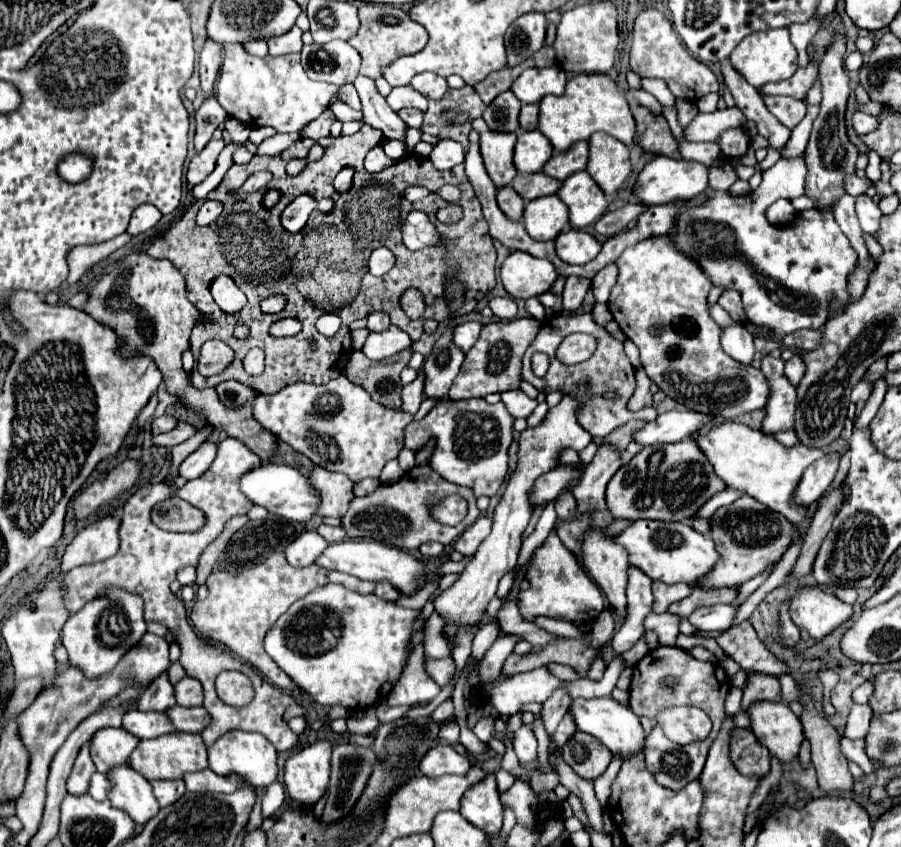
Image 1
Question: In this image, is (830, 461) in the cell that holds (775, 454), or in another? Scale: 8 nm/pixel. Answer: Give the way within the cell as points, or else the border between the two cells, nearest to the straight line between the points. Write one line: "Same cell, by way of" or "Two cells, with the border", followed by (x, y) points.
Two cells, with the border (807, 510), (793, 504), (794, 491), (804, 471), (812, 463), (825, 457), (827, 453)

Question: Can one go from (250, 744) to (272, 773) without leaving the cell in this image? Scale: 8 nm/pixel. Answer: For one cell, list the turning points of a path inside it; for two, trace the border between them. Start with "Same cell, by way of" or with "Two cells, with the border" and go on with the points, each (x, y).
Same cell, by way of (257, 764)

